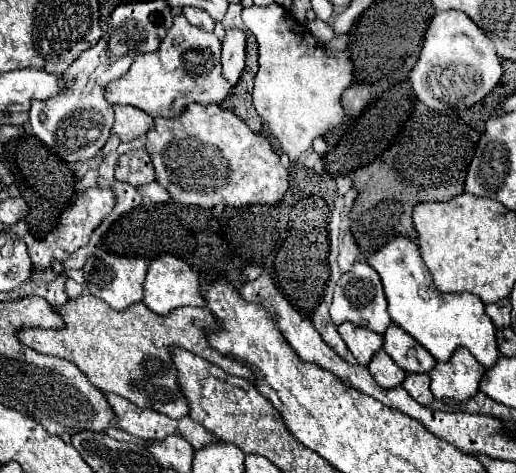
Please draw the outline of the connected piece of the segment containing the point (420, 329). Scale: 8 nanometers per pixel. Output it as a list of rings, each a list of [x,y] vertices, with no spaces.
[[[396,235],[378,251],[370,253],[366,257],[366,263],[372,265],[380,275],[390,319],[406,333],[410,333],[422,347],[426,347],[436,361],[448,361],[456,347],[464,345],[484,367],[492,367],[496,363],[496,327],[486,315],[484,303],[470,293],[438,291],[414,239]]]

